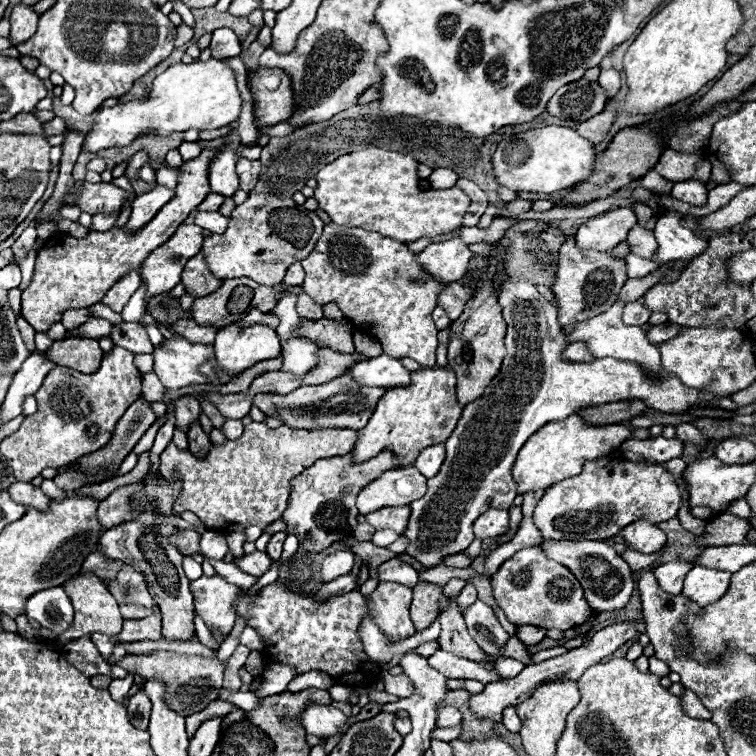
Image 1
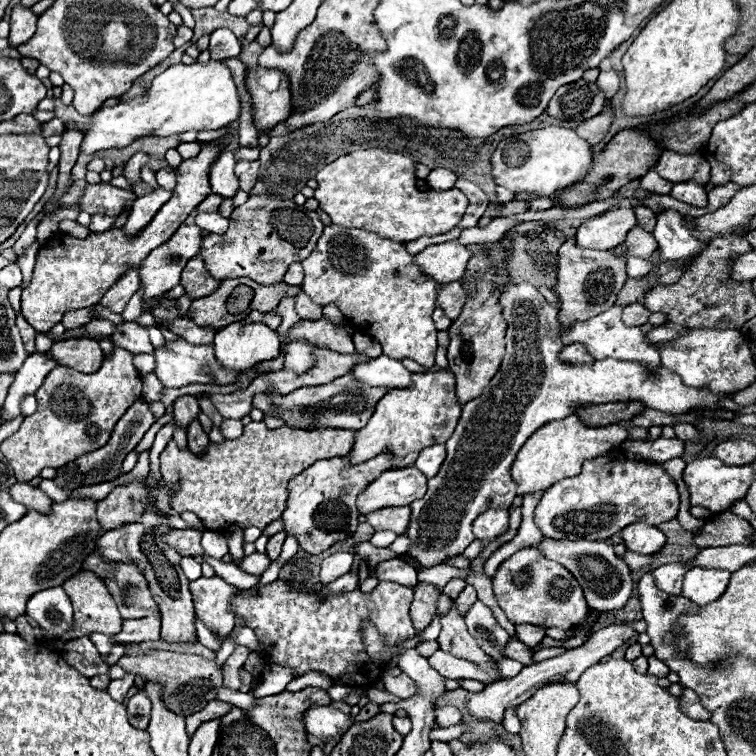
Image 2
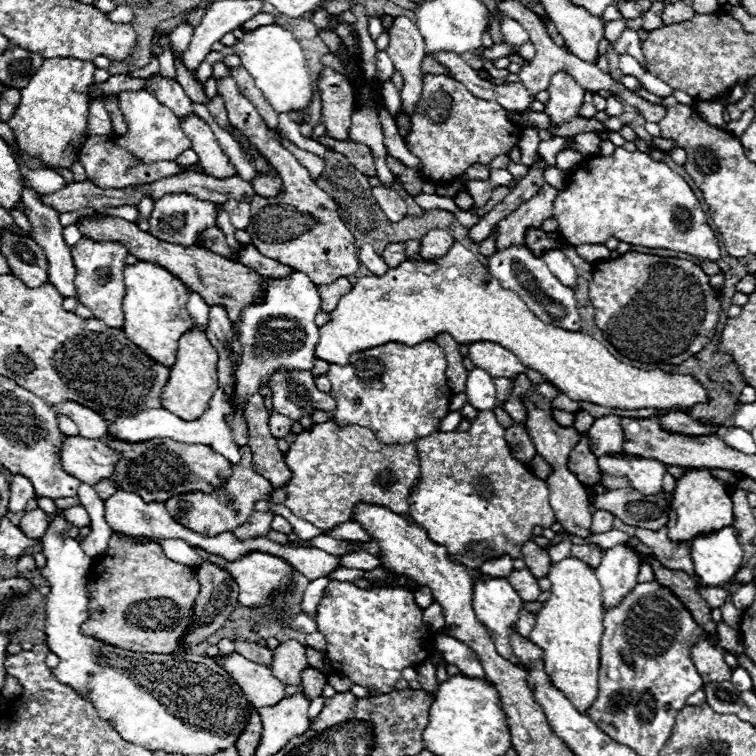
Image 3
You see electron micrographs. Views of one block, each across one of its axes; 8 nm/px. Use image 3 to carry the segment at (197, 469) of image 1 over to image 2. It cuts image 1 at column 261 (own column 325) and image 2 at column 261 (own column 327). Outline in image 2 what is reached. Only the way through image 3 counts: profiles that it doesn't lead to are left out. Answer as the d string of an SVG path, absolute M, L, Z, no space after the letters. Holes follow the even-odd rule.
M250 422L236 440L210 444L204 456L180 450L172 440L160 454L160 472L168 484L180 482L174 498L176 512L194 512L206 530L224 532L230 526L266 528L286 510L288 482L320 458L346 456L356 440L354 430L292 430L288 426L270 430L264 422Z

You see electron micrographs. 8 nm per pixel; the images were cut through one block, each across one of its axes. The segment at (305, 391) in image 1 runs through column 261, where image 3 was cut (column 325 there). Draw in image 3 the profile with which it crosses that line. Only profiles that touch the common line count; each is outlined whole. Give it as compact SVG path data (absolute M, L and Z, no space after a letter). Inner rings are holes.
M274 370L268 380L272 390L272 412L280 412L292 420L300 414L312 414L318 410L336 410L336 400L316 388L310 370Z

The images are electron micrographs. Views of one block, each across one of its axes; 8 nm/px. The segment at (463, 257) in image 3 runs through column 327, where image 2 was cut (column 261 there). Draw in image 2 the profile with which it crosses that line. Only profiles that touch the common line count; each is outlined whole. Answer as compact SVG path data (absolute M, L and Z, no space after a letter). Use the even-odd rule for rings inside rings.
M228 324L216 332L214 350L216 350L216 360L224 370L242 372L262 360L272 360L272 358L280 356L280 338L276 336L274 330L270 330L264 324L248 324L248 326Z

